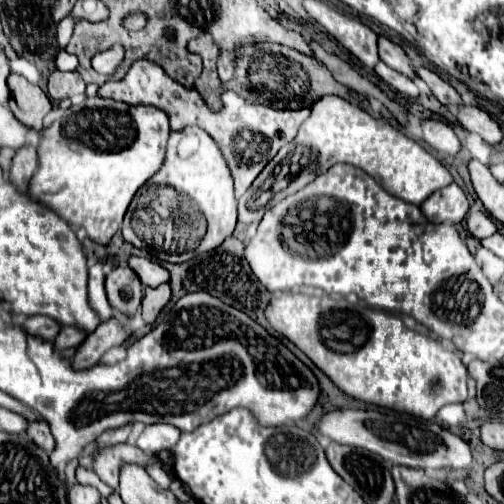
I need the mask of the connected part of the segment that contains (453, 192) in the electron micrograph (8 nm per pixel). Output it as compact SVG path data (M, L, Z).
M453 182L451 186L445 186L443 190L431 194L431 198L427 198L427 202L421 204L421 210L429 222L461 224L467 218L469 200L465 192Z

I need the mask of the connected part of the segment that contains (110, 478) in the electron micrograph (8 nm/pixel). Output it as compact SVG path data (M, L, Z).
M117 444L111 448L101 448L95 456L95 472L97 476L111 486L113 490L119 488L119 471L123 462L138 462L143 466L156 463L156 454L147 454L133 444Z

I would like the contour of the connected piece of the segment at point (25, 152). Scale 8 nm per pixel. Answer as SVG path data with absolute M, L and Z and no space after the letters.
M31 144L25 146L23 150L17 150L17 154L13 158L13 166L11 166L11 182L19 188L19 192L27 194L27 190L29 190L27 186L29 186L31 176L37 170L37 164L39 164L37 150Z

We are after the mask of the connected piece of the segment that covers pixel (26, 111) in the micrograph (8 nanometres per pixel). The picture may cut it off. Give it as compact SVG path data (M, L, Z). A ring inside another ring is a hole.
M11 74L11 78L9 78L9 88L11 88L11 98L13 98L13 100L9 100L9 106L11 106L11 102L17 104L17 108L13 108L13 114L15 114L21 122L29 124L31 128L43 130L43 118L45 118L45 116L49 114L49 110L51 110L51 102L49 102L49 98L45 96L45 92L43 92L39 86L33 86L33 84L27 82L23 76L17 76L17 74Z

